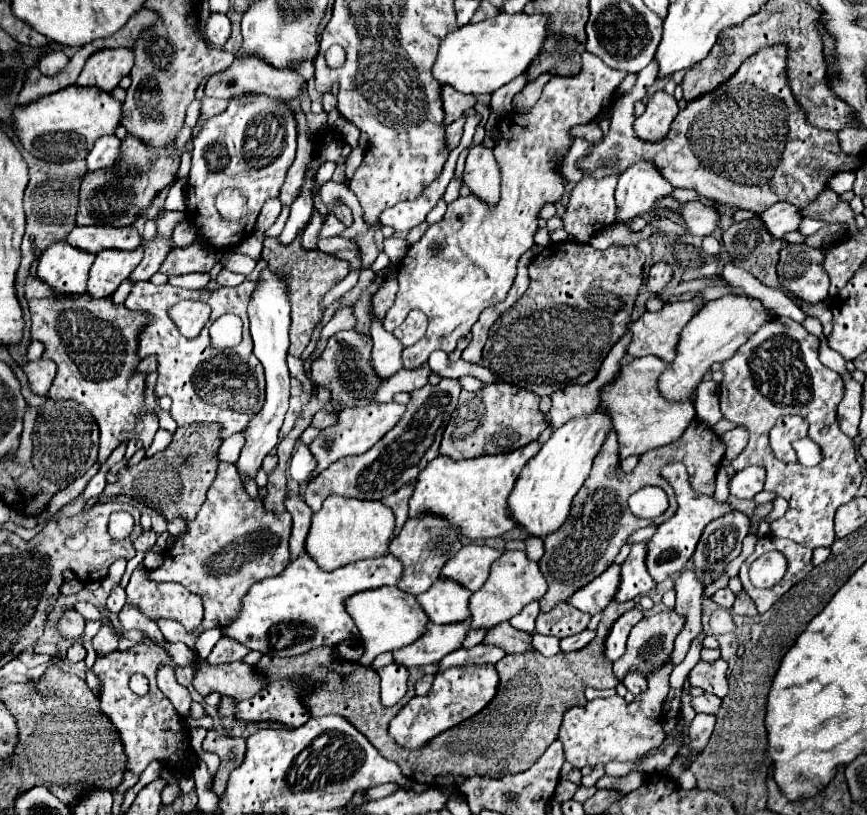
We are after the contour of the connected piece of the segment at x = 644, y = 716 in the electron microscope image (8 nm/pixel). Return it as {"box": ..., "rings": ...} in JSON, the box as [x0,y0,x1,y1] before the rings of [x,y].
{"box":[560,663,672,769],"rings":[[[664,663],[660,669],[648,673],[648,689],[632,703],[626,703],[624,697],[614,695],[608,699],[594,699],[582,705],[582,711],[566,711],[564,727],[560,731],[560,741],[564,743],[566,761],[570,761],[576,769],[586,765],[596,767],[598,763],[606,765],[608,761],[638,761],[648,755],[650,750],[658,749],[666,739],[662,729],[662,705],[670,691],[670,671],[672,663]]]}

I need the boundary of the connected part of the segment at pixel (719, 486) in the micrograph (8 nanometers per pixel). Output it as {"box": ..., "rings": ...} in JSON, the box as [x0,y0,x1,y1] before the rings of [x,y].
{"box":[714,469,730,503],"rings":[[[722,469],[716,475],[716,491],[714,491],[716,503],[724,503],[728,499],[728,495],[730,495],[730,491],[728,491],[728,475],[726,475],[726,469]]]}

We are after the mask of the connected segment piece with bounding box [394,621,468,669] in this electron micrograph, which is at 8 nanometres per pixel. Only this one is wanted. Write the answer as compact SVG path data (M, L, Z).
M468 621L464 625L434 625L430 623L422 637L414 643L394 651L394 663L410 669L420 665L438 663L452 649L460 649L468 631Z

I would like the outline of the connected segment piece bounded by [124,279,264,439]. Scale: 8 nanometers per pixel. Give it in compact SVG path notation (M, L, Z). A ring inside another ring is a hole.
M246 279L238 287L230 289L200 289L200 291L188 291L172 285L152 285L148 281L136 283L126 297L126 307L130 311L150 315L152 321L140 329L138 333L138 349L136 355L140 359L148 355L156 355L158 359L158 385L156 395L164 397L168 395L172 399L170 415L172 419L184 427L194 423L220 423L222 425L222 439L240 433L244 425L260 411L260 405L264 405L264 371L260 361L252 353L252 337L248 331L248 301L252 297L252 291L256 289L256 282ZM182 301L202 301L212 307L212 315L208 325L202 329L202 333L196 339L186 339L178 333L174 321L168 317L168 309ZM216 313L236 313L244 321L244 337L240 345L230 349L216 349L210 345L208 329L216 321Z

